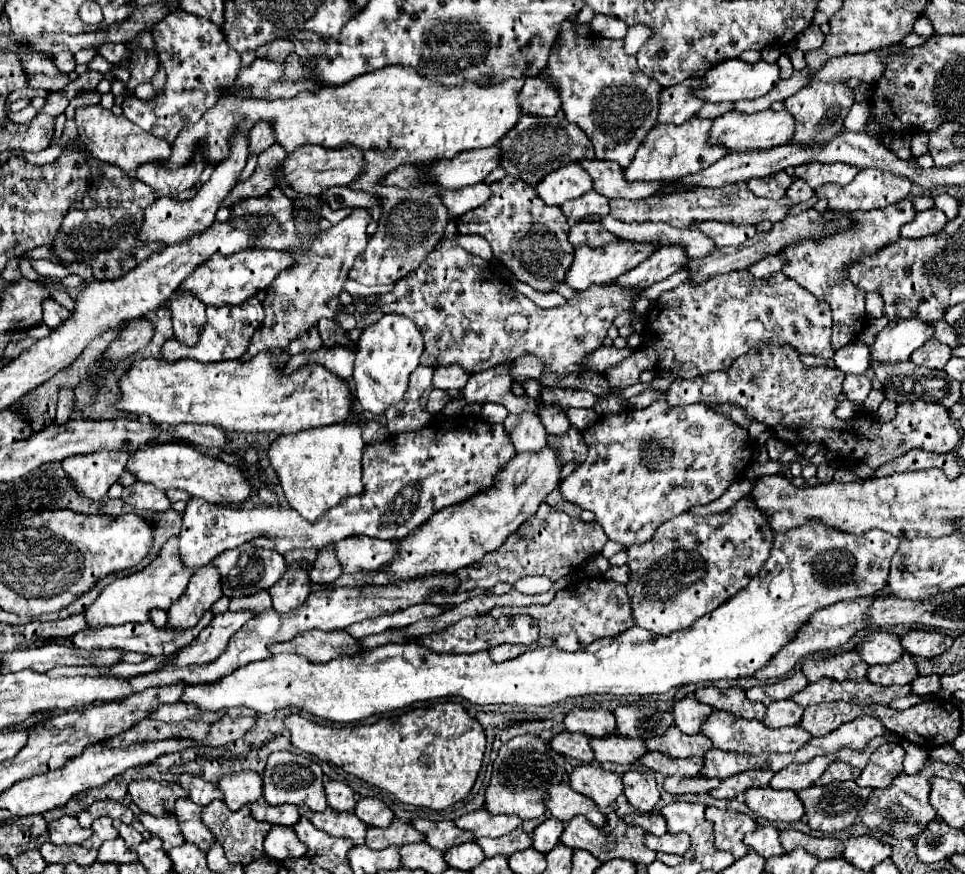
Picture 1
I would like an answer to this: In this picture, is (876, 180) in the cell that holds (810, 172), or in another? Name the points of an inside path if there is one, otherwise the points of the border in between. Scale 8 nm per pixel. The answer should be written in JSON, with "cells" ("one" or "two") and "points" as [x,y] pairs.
{"cells":"two","points":[[815,190],[827,184],[847,185],[854,180],[859,170]]}

